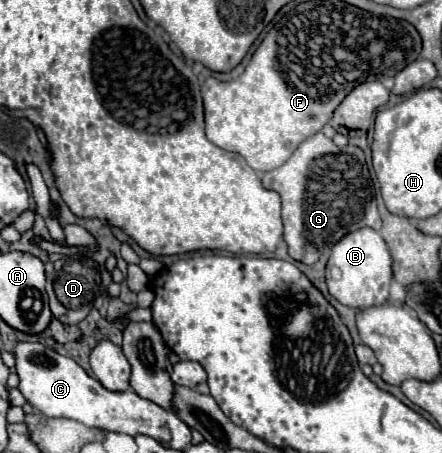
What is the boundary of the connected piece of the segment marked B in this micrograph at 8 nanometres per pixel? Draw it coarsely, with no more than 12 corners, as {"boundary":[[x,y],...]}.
{"boundary":[[363,227],[327,261],[327,289],[347,307],[389,297],[391,255]]}

